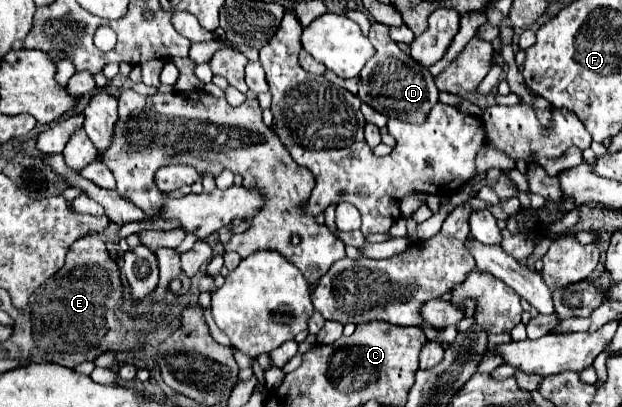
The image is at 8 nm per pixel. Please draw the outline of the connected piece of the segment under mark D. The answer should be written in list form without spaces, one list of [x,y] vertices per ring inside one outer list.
[[[373,23],[369,29],[369,39],[373,39],[373,47],[377,49],[377,53],[363,67],[363,71],[357,77],[341,79],[335,73],[325,71],[325,79],[351,91],[363,103],[369,103],[375,111],[379,111],[387,117],[403,119],[409,123],[423,123],[427,119],[429,111],[433,109],[433,105],[437,103],[437,95],[439,95],[439,89],[435,87],[431,73],[425,67],[421,67],[419,63],[411,61],[411,57],[399,49],[399,45],[389,37],[387,25]]]

